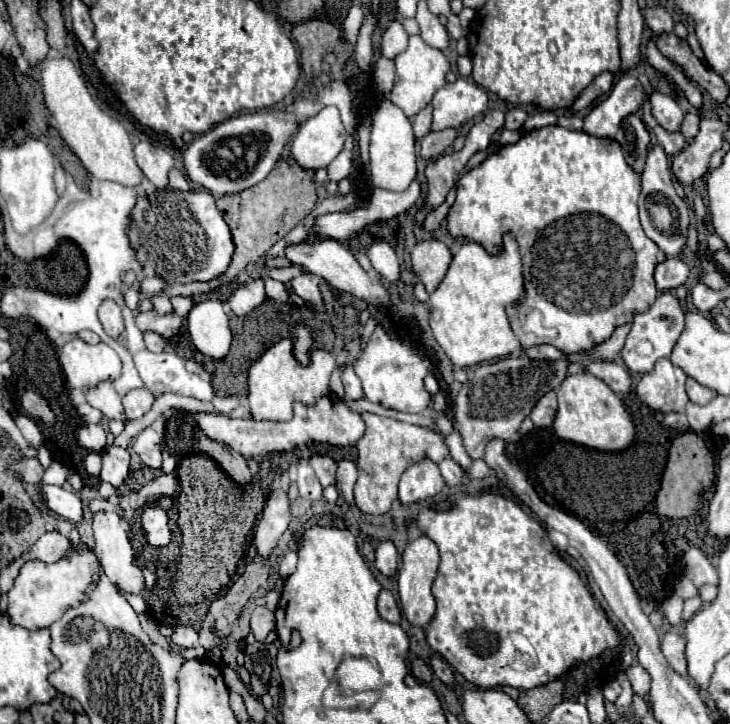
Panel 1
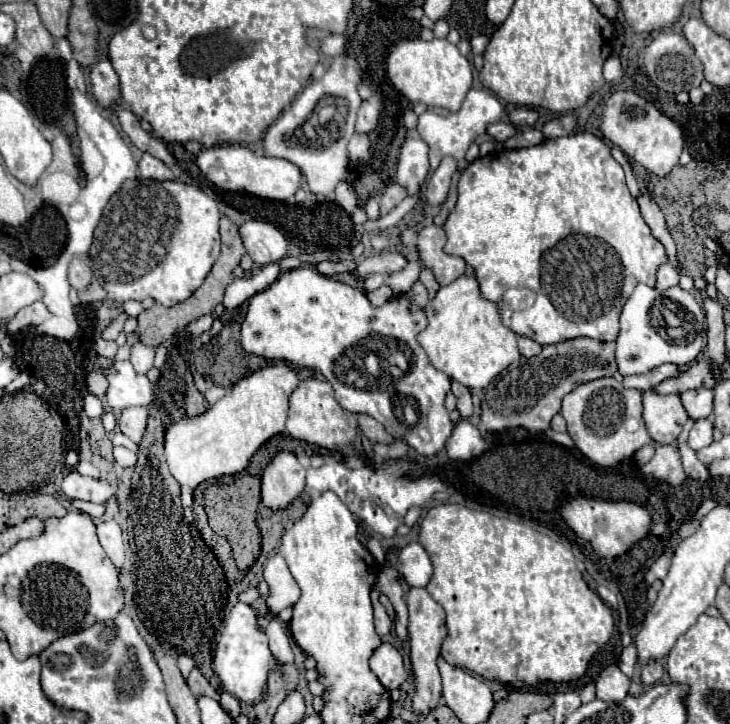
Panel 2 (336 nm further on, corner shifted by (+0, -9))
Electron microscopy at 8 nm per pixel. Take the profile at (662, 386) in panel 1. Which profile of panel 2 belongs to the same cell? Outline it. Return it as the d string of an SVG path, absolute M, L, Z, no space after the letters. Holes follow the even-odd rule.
M647 390L643 394L643 420L655 442L673 444L689 416L677 394L657 394L657 390Z

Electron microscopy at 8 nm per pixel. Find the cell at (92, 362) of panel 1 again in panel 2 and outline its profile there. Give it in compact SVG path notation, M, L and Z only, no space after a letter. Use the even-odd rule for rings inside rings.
M113 360L105 370L109 388L107 402L113 408L149 406L153 400L153 384L145 374L137 374L129 360Z

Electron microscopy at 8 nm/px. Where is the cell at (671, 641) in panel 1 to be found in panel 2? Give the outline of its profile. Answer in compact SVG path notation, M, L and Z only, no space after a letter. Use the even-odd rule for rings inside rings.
M653 660L653 662L649 662L649 664L643 666L641 680L643 680L645 686L653 686L653 684L657 684L663 678L663 672L665 672L663 662L661 660Z

